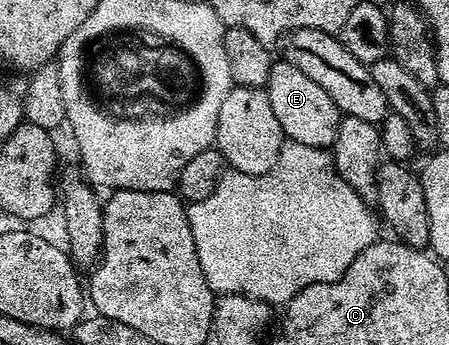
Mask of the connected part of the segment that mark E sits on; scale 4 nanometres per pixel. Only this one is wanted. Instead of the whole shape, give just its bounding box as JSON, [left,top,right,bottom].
[265,58,341,149]

